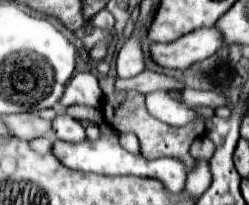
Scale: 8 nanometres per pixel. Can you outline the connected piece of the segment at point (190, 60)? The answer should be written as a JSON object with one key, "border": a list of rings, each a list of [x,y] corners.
{"border":[[[201,27],[179,37],[173,43],[167,43],[167,45],[153,43],[151,53],[153,53],[153,59],[163,67],[187,69],[189,65],[211,57],[223,45],[225,41],[217,27],[209,27],[209,29]]]}

